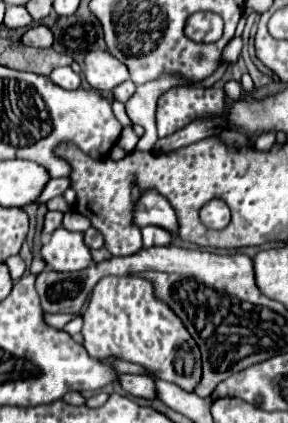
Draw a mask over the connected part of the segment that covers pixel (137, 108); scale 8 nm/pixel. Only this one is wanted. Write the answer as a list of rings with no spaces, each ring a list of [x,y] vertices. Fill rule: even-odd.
[[[156,79],[152,83],[146,83],[144,87],[138,87],[136,93],[126,101],[126,113],[132,119],[134,125],[142,125],[144,127],[144,135],[138,141],[136,149],[140,151],[150,151],[158,139],[156,135],[156,125],[154,125],[154,117],[156,117],[156,101],[160,99],[160,95],[164,95],[168,89],[176,87],[176,85],[186,85],[180,83],[180,79]]]

